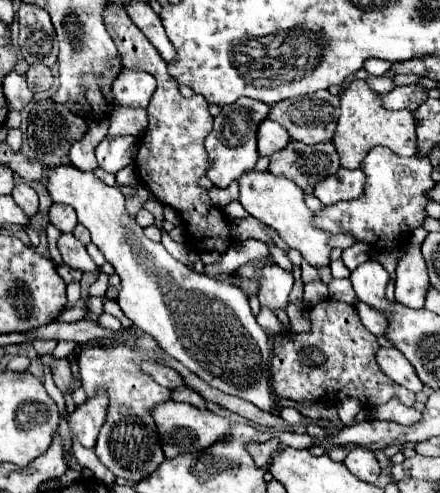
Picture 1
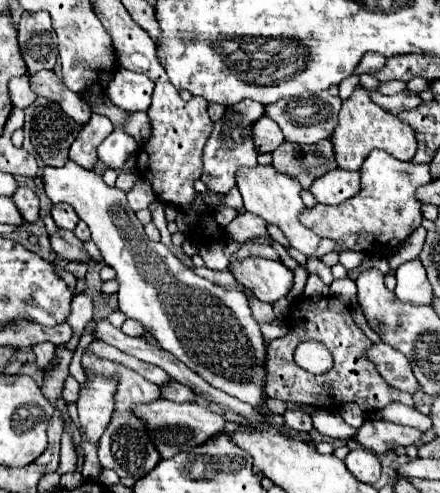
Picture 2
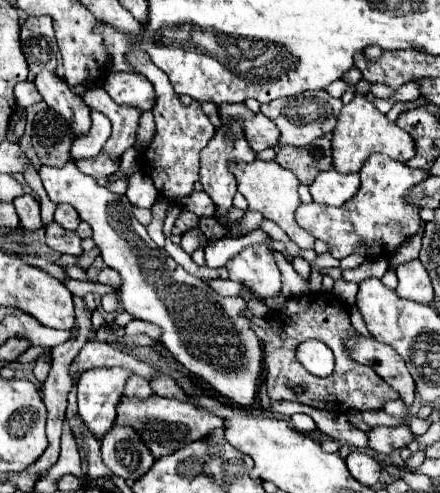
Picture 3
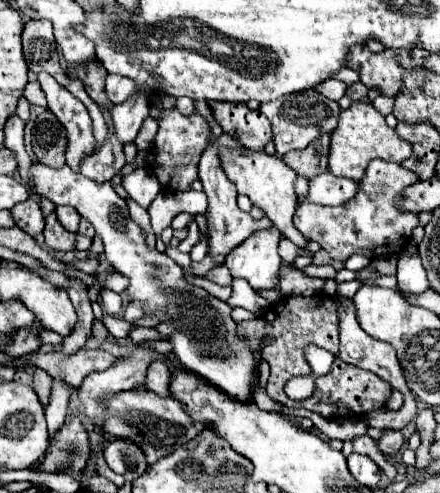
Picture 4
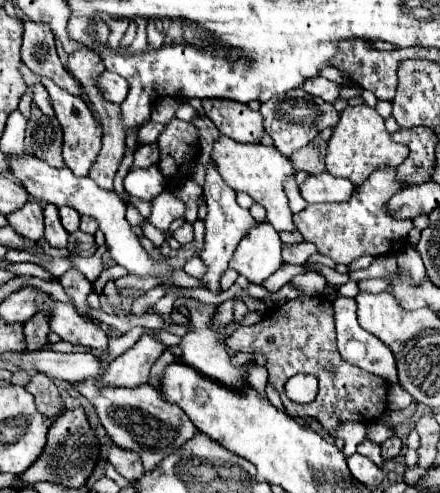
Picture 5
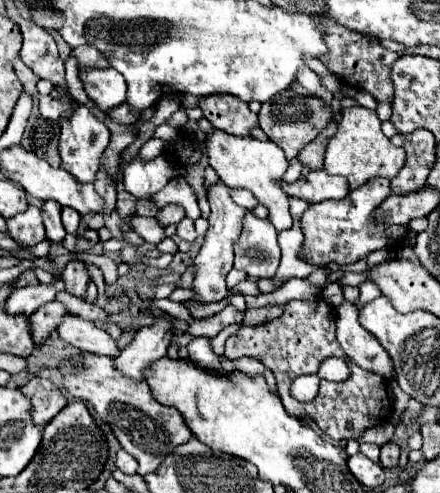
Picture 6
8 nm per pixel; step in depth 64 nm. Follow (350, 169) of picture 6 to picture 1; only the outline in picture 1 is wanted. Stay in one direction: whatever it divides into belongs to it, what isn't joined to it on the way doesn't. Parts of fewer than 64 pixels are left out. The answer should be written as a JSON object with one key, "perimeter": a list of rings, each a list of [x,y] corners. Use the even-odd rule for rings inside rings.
{"perimeter":[[[352,80],[346,90],[340,94],[340,118],[336,126],[336,134],[332,138],[340,164],[344,168],[358,168],[364,156],[374,146],[386,146],[398,156],[416,154],[416,122],[410,110],[386,110],[378,92],[374,92],[366,80]]]}

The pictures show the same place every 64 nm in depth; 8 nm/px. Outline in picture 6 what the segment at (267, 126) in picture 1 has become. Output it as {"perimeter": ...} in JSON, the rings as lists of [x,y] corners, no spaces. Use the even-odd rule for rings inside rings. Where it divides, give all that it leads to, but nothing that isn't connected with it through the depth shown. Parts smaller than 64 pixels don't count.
{"perimeter":[[[204,96],[200,98],[200,108],[204,112],[204,118],[208,118],[214,128],[224,130],[232,136],[252,136],[252,130],[258,128],[258,114],[254,114],[240,98]]]}

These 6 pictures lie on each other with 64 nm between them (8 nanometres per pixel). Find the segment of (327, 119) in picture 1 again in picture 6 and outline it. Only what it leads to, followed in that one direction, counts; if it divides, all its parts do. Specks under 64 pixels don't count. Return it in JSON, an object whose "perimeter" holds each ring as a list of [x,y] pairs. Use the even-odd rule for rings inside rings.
{"perimeter":[[[282,92],[262,104],[258,118],[260,118],[260,128],[266,132],[266,136],[284,150],[288,160],[292,160],[336,116],[334,116],[332,108],[326,106],[320,98],[300,96],[296,92]]]}

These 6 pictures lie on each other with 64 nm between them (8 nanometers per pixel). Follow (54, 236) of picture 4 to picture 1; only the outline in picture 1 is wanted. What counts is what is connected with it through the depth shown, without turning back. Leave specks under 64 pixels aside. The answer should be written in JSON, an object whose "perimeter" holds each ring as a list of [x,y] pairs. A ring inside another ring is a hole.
{"perimeter":[[[62,234],[58,240],[58,250],[70,268],[82,270],[82,272],[96,272],[98,270],[98,266],[90,260],[86,248],[74,238],[74,234]]]}

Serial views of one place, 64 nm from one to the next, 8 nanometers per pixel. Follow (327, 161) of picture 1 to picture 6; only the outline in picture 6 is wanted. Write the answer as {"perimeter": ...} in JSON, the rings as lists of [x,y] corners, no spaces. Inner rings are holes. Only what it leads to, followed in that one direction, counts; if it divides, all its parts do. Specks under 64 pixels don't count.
{"perimeter":[[[330,122],[310,144],[306,144],[298,152],[300,164],[306,166],[308,170],[322,170],[322,166],[324,166],[324,148],[326,148],[330,136],[334,136],[334,132],[336,132],[336,122]]]}

